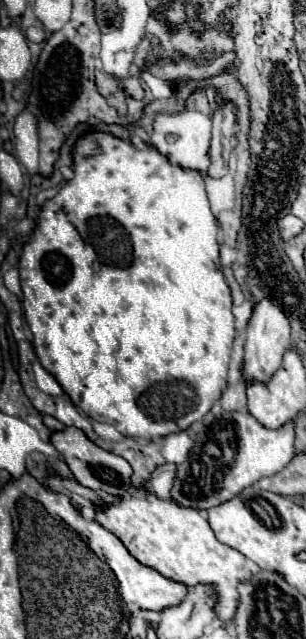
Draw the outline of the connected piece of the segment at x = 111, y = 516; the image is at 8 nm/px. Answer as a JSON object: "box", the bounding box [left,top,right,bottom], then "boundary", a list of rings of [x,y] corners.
{"box":[97,483,253,623],"boundary":[[[147,483],[145,497],[119,499],[117,505],[105,505],[97,511],[97,521],[117,535],[127,551],[143,565],[159,571],[163,577],[183,583],[189,589],[197,583],[213,587],[217,595],[217,603],[213,607],[217,619],[221,623],[229,623],[235,617],[239,605],[237,585],[239,581],[251,581],[253,573],[247,567],[247,557],[239,551],[219,543],[215,533],[211,531],[207,519],[201,517],[199,511],[181,507],[175,501],[161,501],[153,495],[151,485]]]}

